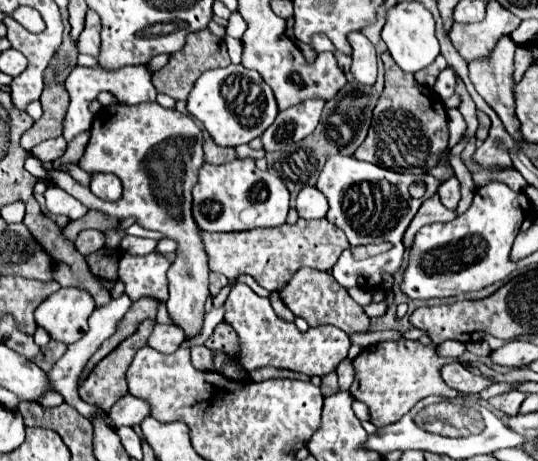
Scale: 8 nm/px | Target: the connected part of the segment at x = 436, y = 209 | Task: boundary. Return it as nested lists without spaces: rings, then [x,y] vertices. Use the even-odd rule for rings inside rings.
[[[435,194],[433,198],[425,200],[423,206],[419,208],[419,212],[415,214],[415,218],[411,220],[405,236],[403,236],[403,246],[405,250],[409,250],[413,246],[413,238],[415,234],[419,232],[421,226],[429,224],[429,222],[447,222],[447,220],[453,220],[457,216],[457,212],[454,210],[447,210],[441,202],[439,202],[439,196]]]

